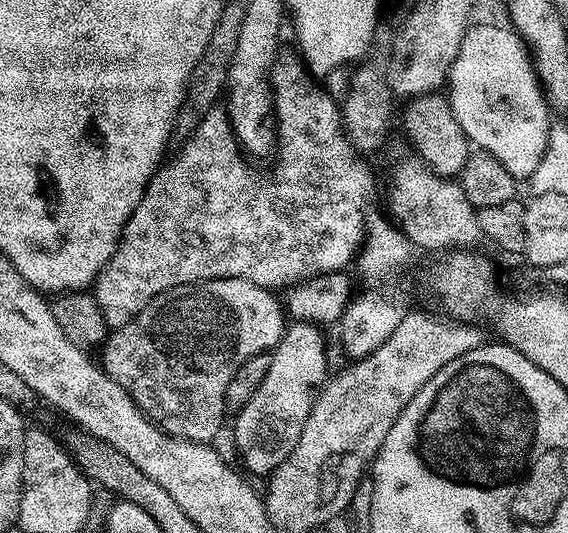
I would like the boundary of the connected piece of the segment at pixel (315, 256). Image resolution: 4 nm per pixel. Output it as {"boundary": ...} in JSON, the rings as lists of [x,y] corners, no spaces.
{"boundary":[[[280,54],[271,67],[270,93],[273,96],[274,125],[277,128],[277,150],[273,155],[275,168],[272,169],[271,175],[262,175],[261,172],[254,171],[247,164],[249,162],[248,156],[240,147],[231,130],[226,110],[219,105],[211,110],[205,117],[205,121],[201,121],[201,125],[193,132],[191,138],[186,139],[178,148],[179,156],[172,163],[170,161],[164,162],[161,169],[156,171],[145,189],[142,201],[137,205],[137,209],[133,209],[113,257],[107,262],[105,269],[98,275],[93,284],[95,300],[108,328],[114,329],[125,325],[139,315],[141,309],[145,309],[145,305],[149,305],[149,301],[153,301],[159,295],[164,295],[175,287],[183,287],[187,283],[201,283],[205,279],[241,277],[268,289],[280,289],[279,287],[287,289],[294,284],[305,282],[306,279],[350,268],[350,263],[352,266],[356,262],[359,248],[363,246],[363,240],[369,230],[367,206],[370,205],[371,198],[375,195],[375,175],[363,164],[364,156],[355,150],[353,144],[347,139],[346,133],[343,132],[343,116],[340,104],[336,100],[334,103],[314,82],[318,83],[309,74],[298,54]]]}

